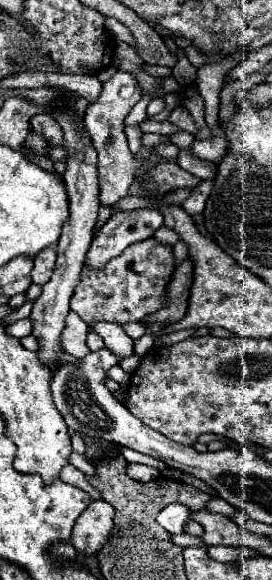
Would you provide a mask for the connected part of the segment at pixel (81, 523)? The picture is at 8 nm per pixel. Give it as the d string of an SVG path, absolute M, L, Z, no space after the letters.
M90 500L88 508L78 516L72 530L72 544L78 552L94 554L98 552L110 530L112 530L114 508L106 500Z

